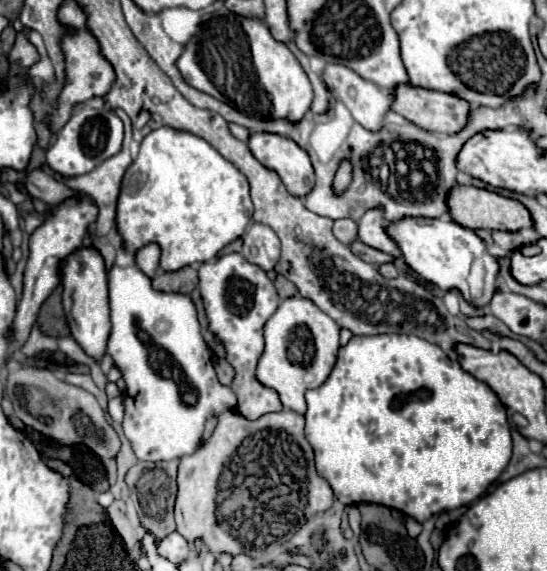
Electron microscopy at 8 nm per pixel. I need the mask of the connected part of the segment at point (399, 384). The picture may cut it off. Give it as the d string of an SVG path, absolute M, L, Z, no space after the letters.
M379 334L379 336L353 336L347 346L339 350L337 364L325 384L321 384L315 390L309 390L305 394L307 398L307 424L305 424L305 436L315 452L317 472L331 484L335 496L343 504L361 504L361 502L373 502L383 504L389 508L395 508L407 516L413 516L419 522L425 522L433 514L439 514L443 510L453 510L465 504L475 502L507 468L511 460L511 434L509 434L509 422L505 406L499 402L497 394L485 384L473 378L469 372L465 372L457 360L451 360L439 346L417 338L413 334Z

